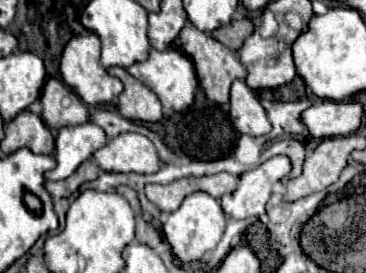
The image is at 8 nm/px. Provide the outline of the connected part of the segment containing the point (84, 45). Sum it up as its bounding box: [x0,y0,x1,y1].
[59,34,123,106]

